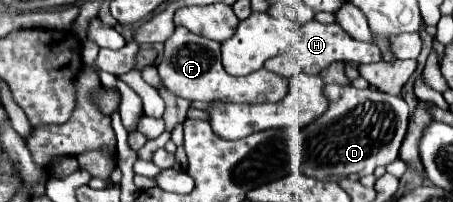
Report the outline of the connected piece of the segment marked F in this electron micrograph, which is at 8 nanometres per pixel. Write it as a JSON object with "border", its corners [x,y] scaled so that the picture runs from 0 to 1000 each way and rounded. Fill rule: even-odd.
{"border":[[[389,134],[380,183],[362,213],[362,262],[349,312],[349,361],[358,421],[375,460],[415,500],[503,490],[517,510],[609,505],[636,450],[636,401],[587,342],[570,342],[543,381],[503,371],[486,312],[486,213],[428,173],[411,134]]]}

